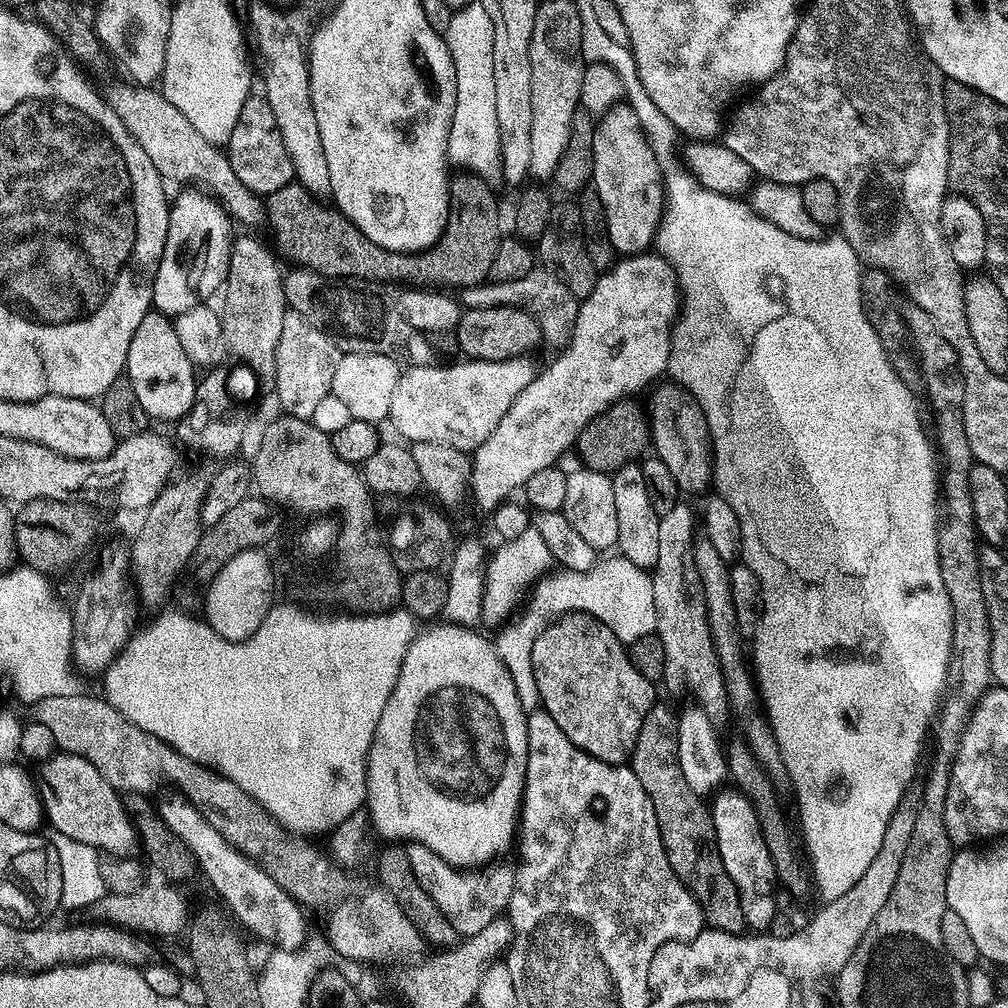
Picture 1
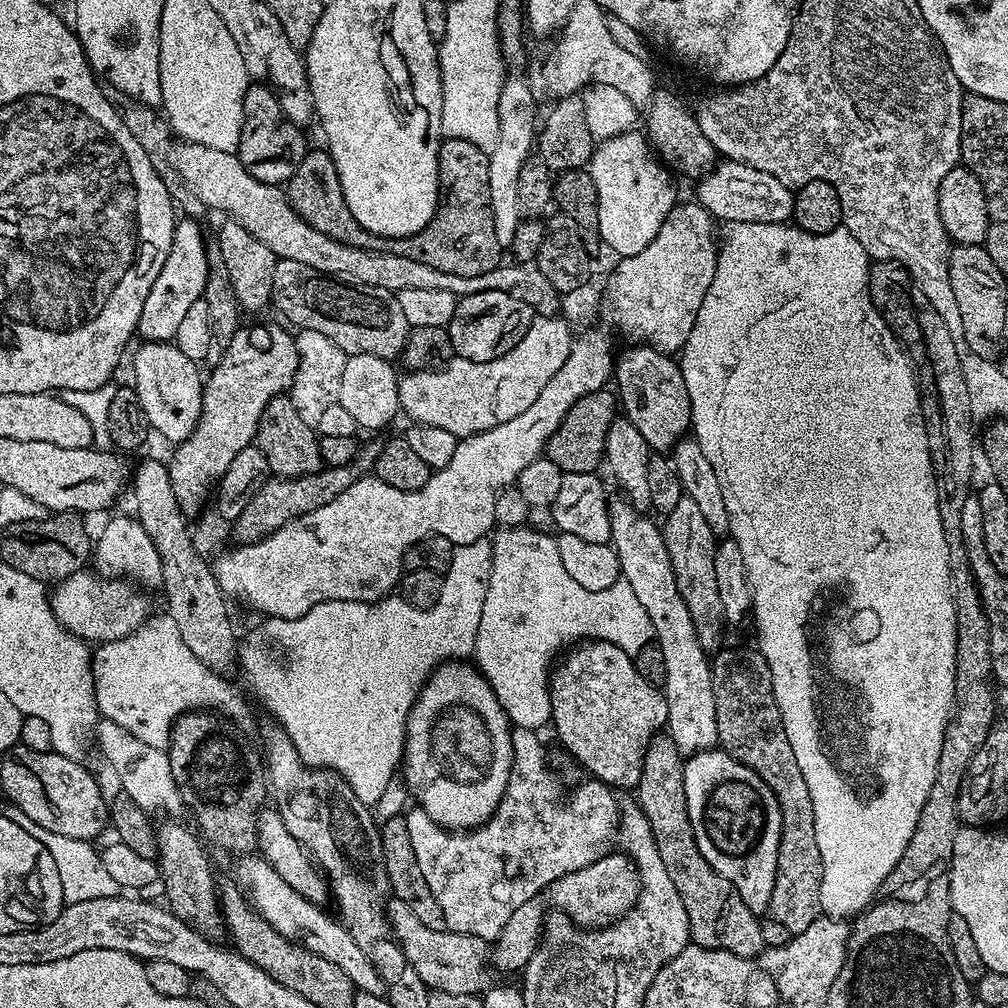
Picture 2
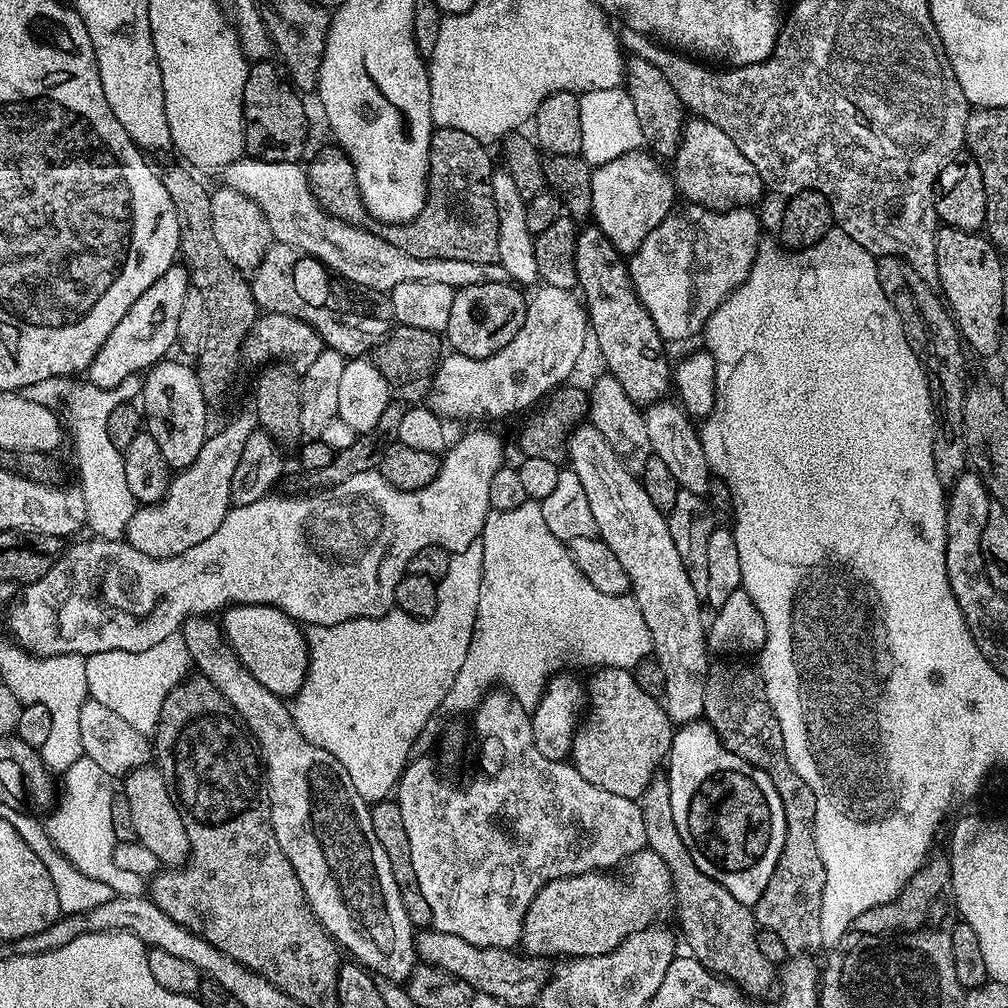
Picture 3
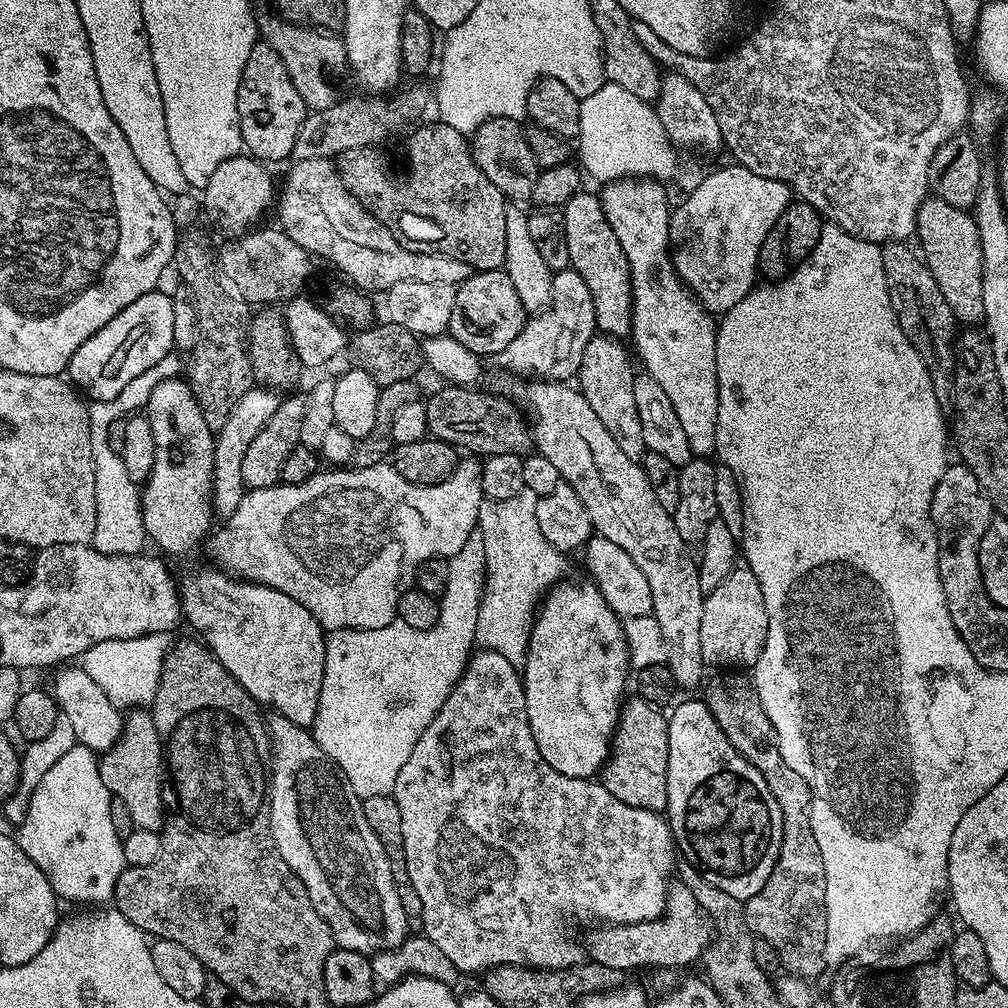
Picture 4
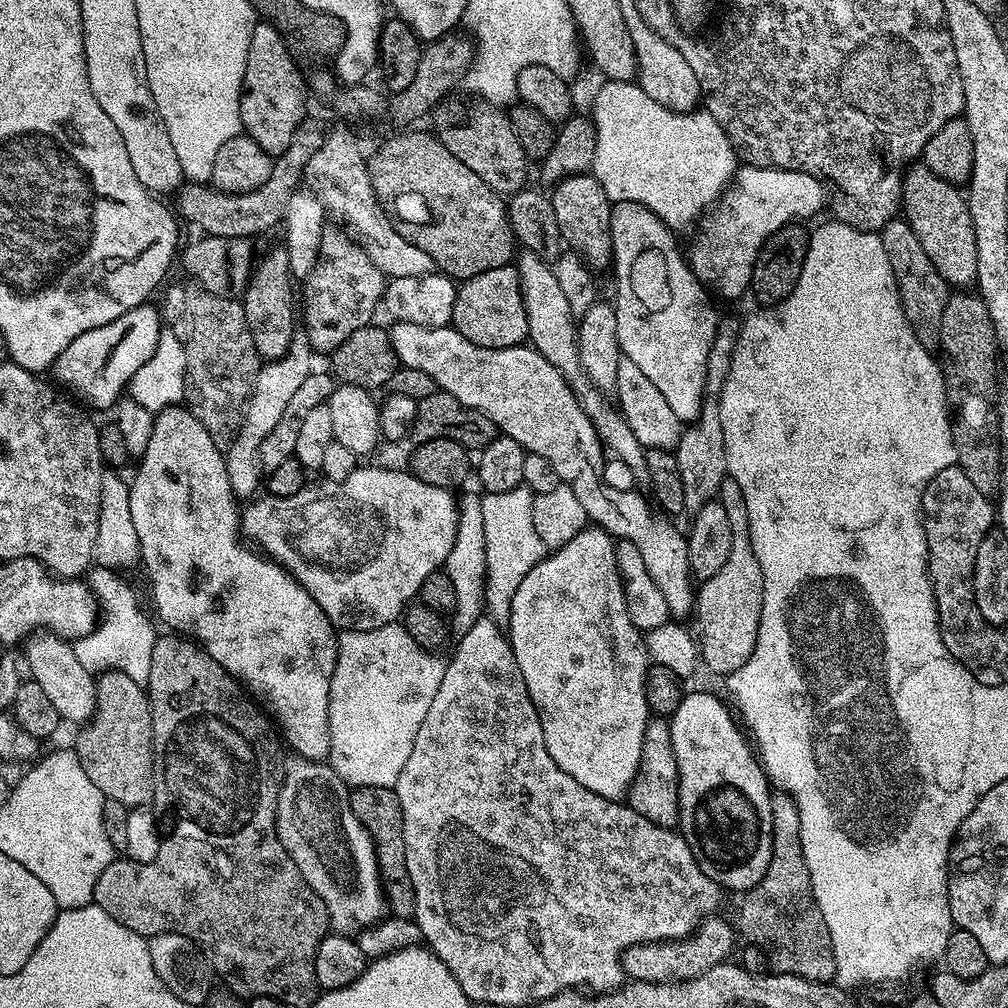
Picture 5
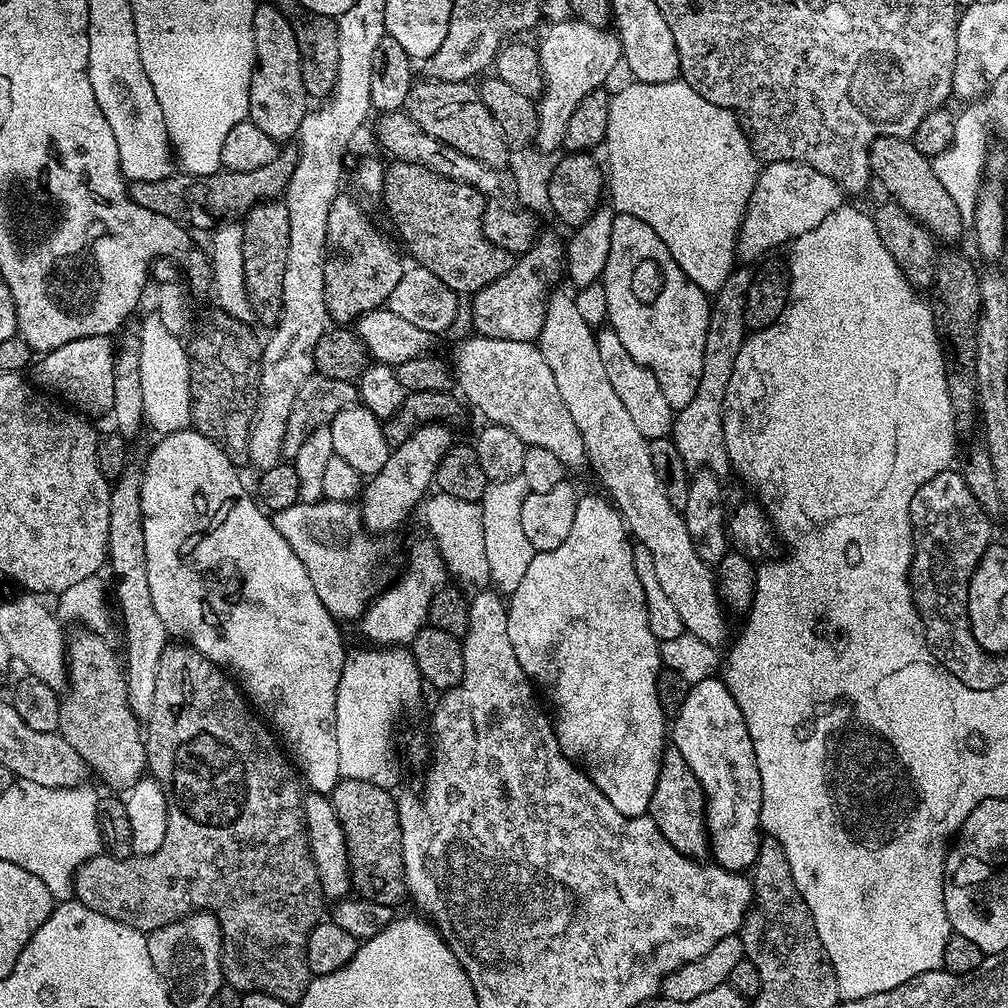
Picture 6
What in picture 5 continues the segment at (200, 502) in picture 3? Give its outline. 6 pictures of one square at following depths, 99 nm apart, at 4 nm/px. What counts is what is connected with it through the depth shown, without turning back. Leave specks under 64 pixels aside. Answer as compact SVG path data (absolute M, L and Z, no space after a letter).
M296 334L292 338L292 345L288 348L288 353L278 357L277 360L267 361L257 374L256 380L252 384L252 395L249 396L248 403L244 407L244 417L240 423L240 429L226 448L226 470L230 478L230 486L236 497L252 498L261 491L262 438L266 438L266 434L270 434L270 430L274 430L274 426L278 426L282 414L286 414L286 405L289 404L290 398L294 398L298 386L302 386L302 382L306 382L308 375L314 371L312 359L314 359L314 353L307 335Z

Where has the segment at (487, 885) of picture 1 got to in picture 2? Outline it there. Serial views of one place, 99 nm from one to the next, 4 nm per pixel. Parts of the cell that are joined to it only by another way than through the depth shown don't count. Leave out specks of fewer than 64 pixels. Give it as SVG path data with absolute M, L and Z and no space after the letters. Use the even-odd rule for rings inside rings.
M531 728L512 729L512 769L510 770L510 778L508 779L508 788L504 791L504 797L498 802L496 812L488 820L487 826L473 828L471 830L449 830L441 828L439 824L430 818L430 814L426 814L424 809L416 806L413 807L412 813L404 816L406 822L406 830L410 830L410 842L414 846L414 854L418 857L418 867L422 869L422 874L426 878L426 886L430 886L430 894L434 894L434 899L438 901L438 906L442 906L442 918L444 919L445 929L449 932L457 932L458 934L466 934L467 936L477 936L489 942L495 942L500 936L502 926L506 926L506 922L510 922L510 914L514 914L514 910L518 910L518 906L522 906L522 902L530 902L530 898L534 898L547 889L548 885L554 883L555 880L561 880L568 872L577 872L582 870L582 866L590 866L594 861L600 859L604 848L608 843L615 841L618 836L620 827L620 806L618 796L613 789L607 784L601 784L595 778L585 779L585 784L580 784L568 797L563 800L560 797L560 780L554 773L548 769L548 760L544 757L544 748L540 745L540 740L535 731ZM496 828L504 828L504 836ZM604 848L604 849L603 849Z

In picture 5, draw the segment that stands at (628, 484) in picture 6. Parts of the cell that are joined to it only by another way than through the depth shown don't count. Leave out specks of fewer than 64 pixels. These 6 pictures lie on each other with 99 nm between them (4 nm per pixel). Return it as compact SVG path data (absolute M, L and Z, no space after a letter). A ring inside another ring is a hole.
M527 250L521 251L515 257L514 267L520 275L520 293L526 306L526 322L528 323L528 340L531 347L550 362L568 379L568 385L580 399L584 413L596 428L600 439L607 451L612 452L628 468L644 468L644 453L646 449L634 438L634 430L626 422L619 407L605 393L592 384L592 379L584 372L576 341L577 317L570 310L570 302L566 302L566 294L556 277L555 267L545 257ZM609 400L609 401L608 401Z

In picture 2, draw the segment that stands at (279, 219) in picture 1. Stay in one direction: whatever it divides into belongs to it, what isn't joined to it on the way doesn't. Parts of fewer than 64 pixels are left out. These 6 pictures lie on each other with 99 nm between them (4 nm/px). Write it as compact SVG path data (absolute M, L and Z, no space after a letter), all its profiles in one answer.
M462 138L445 139L438 154L438 174L440 175L440 198L434 218L422 230L412 236L379 236L366 230L350 214L346 198L342 194L342 182L336 173L332 156L326 150L310 150L302 158L298 170L288 180L286 195L290 206L314 230L334 238L351 248L367 252L398 254L398 258L411 258L442 270L446 274L486 274L502 263L502 246L498 234L494 234L494 210L490 206L490 166L488 153L483 152L474 142Z

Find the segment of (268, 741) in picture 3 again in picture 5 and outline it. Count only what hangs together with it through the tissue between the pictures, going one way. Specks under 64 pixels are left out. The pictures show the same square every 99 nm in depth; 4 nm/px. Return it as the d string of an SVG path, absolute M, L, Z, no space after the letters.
M297 754L285 763L284 782L280 785L276 807L276 833L286 854L290 854L294 866L298 866L302 878L306 878L314 894L322 898L333 933L359 934L385 919L384 886L380 883L380 867L376 861L372 835L354 814L350 789L342 778L338 778L331 763L307 760Z

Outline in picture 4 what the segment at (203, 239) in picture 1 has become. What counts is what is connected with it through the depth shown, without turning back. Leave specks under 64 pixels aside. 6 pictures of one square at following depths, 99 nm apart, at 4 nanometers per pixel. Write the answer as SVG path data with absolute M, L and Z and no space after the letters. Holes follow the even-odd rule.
M153 290L135 299L97 334L91 335L71 356L66 369L69 379L91 401L116 398L131 380L173 351L173 302L169 293L160 291ZM184 378L158 383L149 398L146 415L150 430L154 430L154 470L140 493L145 534L165 552L165 557L184 556L200 543L201 547L214 528L214 431L206 424L192 388Z

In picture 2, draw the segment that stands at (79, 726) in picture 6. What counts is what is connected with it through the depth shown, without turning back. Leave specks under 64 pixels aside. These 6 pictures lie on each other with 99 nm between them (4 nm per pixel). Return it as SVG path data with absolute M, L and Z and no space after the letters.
M164 824L155 829L155 834L162 896L165 901L168 899L167 907L182 922L186 922L186 926L205 938L223 937L226 932L224 917L218 887L212 878L212 864L204 853L205 845L184 824Z

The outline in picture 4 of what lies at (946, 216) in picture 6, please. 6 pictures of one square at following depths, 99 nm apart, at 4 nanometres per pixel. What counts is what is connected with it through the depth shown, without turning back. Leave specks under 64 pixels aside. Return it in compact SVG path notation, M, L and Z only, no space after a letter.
M925 198L916 211L916 235L922 259L927 264L946 306L964 326L976 326L983 321L982 310L982 242L978 238L976 217L971 211L935 198Z

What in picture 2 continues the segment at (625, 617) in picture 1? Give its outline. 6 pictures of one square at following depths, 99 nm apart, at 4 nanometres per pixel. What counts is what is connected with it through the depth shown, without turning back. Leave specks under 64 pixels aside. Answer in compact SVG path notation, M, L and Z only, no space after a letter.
M532 526L500 528L495 533L492 540L490 582L486 586L486 602L482 602L482 618L478 618L474 664L494 690L498 702L504 707L504 713L515 727L540 730L543 724L547 725L551 721L552 703L548 693L550 665L558 654L581 638L607 638L610 608L620 608L620 604L626 606L630 598L638 602L634 590L623 578L616 580L606 590L597 592L578 586L578 582L566 574L562 558L556 556L555 535L535 532Z

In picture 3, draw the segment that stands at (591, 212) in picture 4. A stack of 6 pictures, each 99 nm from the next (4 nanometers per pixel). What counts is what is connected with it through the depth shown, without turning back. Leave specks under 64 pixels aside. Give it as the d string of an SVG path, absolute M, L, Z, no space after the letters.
M589 226L589 228L581 227L577 231L574 266L578 270L576 279L578 292L584 307L588 309L590 332L594 337L594 344L596 340L596 348L600 351L601 358L608 363L607 371L614 378L618 378L622 390L626 390L626 394L630 394L630 398L639 406L647 406L665 399L674 384L674 368L670 360L668 364L668 356L664 353L666 344L660 339L652 315L644 309L634 290L628 273L628 260L613 246L610 238L602 234L600 228Z

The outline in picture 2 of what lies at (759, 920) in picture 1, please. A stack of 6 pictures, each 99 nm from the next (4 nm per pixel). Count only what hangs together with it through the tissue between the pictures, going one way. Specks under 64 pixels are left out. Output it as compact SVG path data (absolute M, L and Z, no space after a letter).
M709 750L696 752L685 759L684 793L690 826L698 850L702 850L702 858L706 858L715 872L726 878L726 882L730 882L738 894L742 894L742 902L750 906L754 915L763 917L770 906L770 894L774 894L774 874L778 866L778 842L782 826L780 807L770 786L766 786L766 782L762 782L754 770L738 762L729 752Z

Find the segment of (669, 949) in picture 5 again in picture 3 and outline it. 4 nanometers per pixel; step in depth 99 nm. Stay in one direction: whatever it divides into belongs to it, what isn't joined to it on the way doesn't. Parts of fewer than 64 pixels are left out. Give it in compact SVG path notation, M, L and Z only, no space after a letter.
M644 847L642 851L637 852L635 856L627 861L626 869L628 868L628 884L623 884L620 880L615 880L612 874L605 874L603 871L597 870L594 872L583 872L577 876L563 876L557 880L551 880L546 886L542 886L534 898L534 902L530 904L524 919L524 933L520 936L520 944L523 951L529 956L539 956L541 958L553 958L552 956L560 956L556 958L575 958L578 956L605 956L610 954L616 947L624 941L625 938L657 923L656 915L663 910L664 907L669 907L670 901L673 899L672 894L672 875L670 870L666 870L666 862L662 862L662 858L658 858L658 854L654 854L649 848Z

